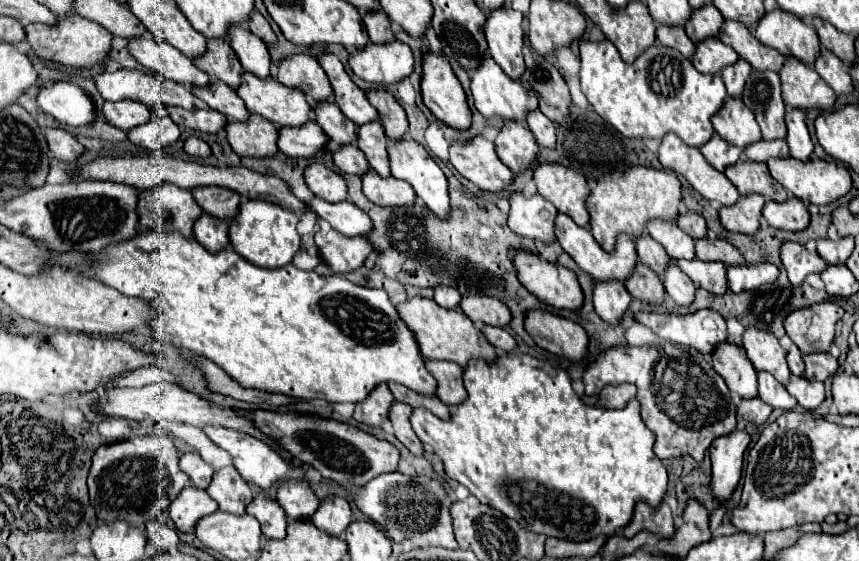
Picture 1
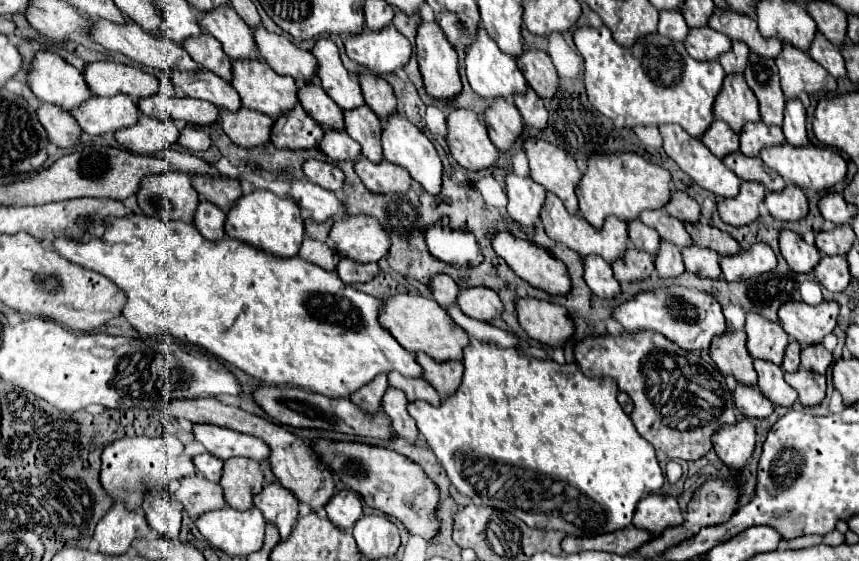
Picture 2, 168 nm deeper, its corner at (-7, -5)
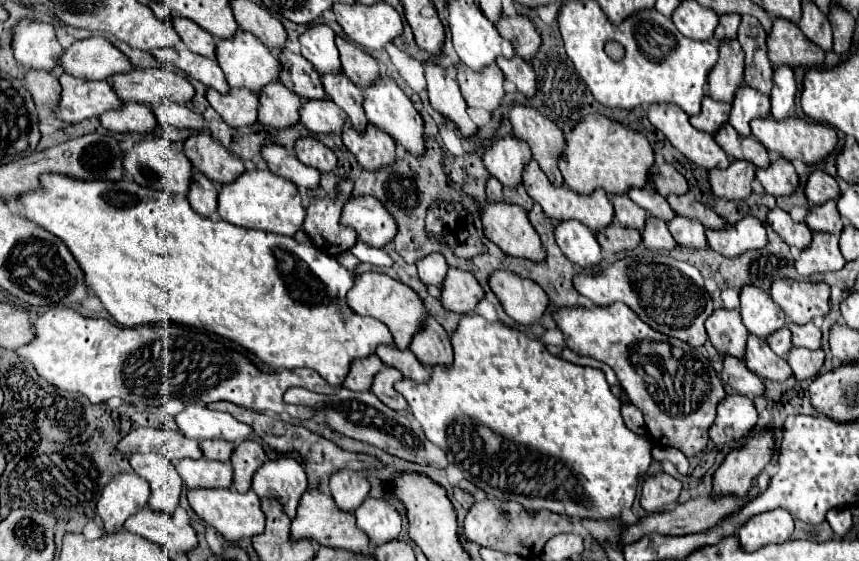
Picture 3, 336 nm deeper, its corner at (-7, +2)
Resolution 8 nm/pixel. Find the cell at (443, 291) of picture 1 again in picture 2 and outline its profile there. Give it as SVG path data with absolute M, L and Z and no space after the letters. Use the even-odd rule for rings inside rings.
M437 274L429 280L429 290L433 300L439 306L449 306L455 304L455 296L459 294L459 286L455 284L455 280L447 274Z

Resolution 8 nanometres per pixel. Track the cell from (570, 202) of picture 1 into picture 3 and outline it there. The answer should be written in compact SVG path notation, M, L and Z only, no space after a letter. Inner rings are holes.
M513 107L509 111L509 121L513 125L513 133L523 139L533 153L533 159L539 163L541 171L549 177L553 185L563 185L563 177L559 173L559 157L563 155L565 135L557 129L555 123L545 119L531 107Z

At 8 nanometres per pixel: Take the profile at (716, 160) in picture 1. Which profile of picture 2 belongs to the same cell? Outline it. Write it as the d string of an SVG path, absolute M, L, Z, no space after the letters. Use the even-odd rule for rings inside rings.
M713 120L711 128L701 136L701 142L719 158L739 150L739 134L723 120Z

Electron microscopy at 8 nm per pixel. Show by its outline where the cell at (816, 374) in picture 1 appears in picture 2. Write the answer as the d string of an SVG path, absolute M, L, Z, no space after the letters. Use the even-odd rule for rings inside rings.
M811 344L801 350L801 366L811 372L825 374L831 362L833 362L833 356L829 350L825 350L823 344Z

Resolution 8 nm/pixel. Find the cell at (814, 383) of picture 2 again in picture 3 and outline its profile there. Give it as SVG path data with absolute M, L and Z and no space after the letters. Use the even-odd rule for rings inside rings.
M793 347L787 357L789 367L793 369L793 375L797 381L813 379L819 375L819 369L823 367L823 351L809 351L809 349L797 349Z

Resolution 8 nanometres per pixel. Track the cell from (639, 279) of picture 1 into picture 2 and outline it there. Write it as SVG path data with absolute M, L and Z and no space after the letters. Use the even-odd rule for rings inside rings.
M629 246L623 256L619 256L613 264L611 264L615 278L625 284L625 280L635 282L635 280L643 280L647 276L651 276L651 272L655 270L653 266L653 256L649 252L643 252L635 246Z

